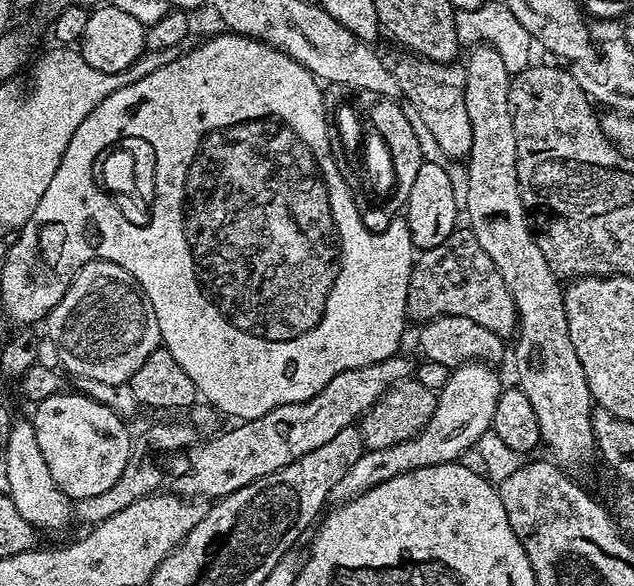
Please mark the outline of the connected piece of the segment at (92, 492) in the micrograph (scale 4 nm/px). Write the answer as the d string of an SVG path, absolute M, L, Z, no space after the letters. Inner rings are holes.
M78 390L53 394L38 401L34 408L35 416L30 417L30 422L35 427L37 446L41 446L53 482L57 482L59 489L72 501L105 494L105 490L121 478L121 470L125 470L125 462L129 462L133 443L133 436L123 425L126 424L124 417Z

